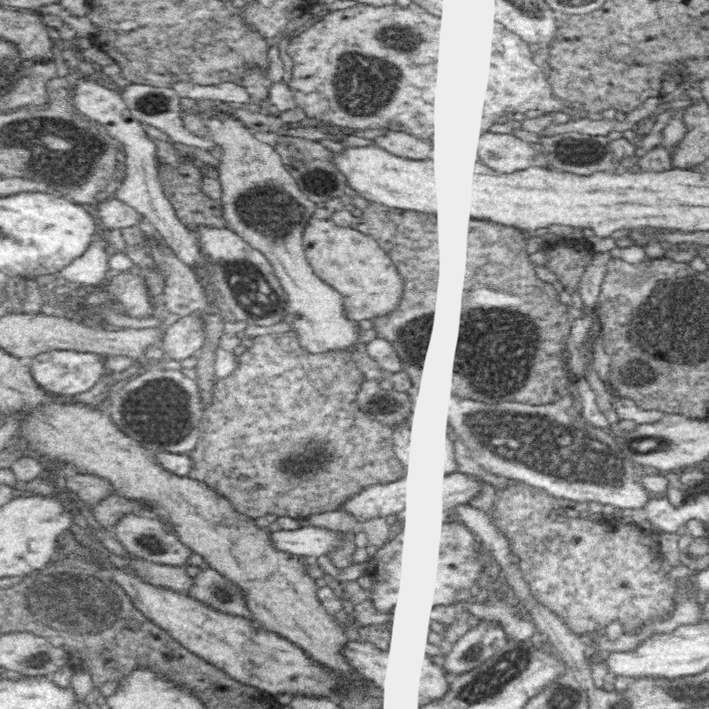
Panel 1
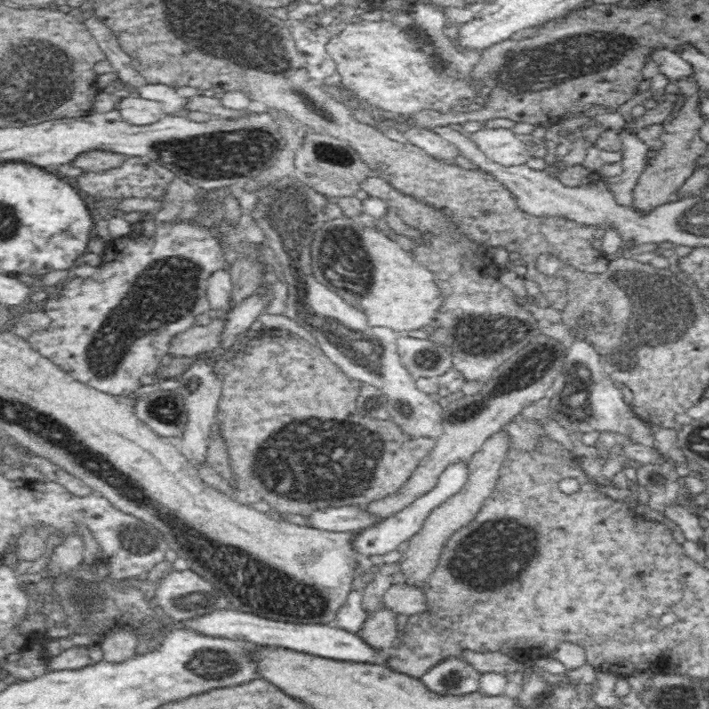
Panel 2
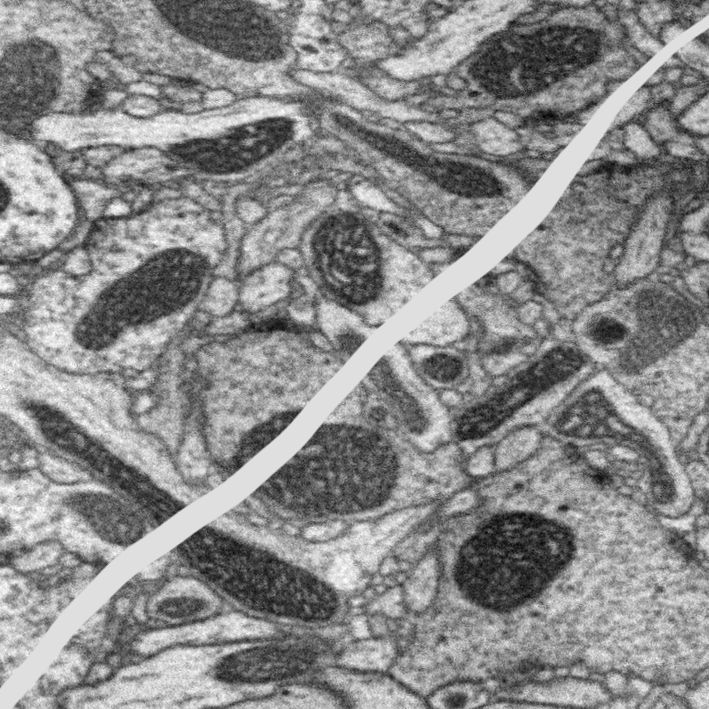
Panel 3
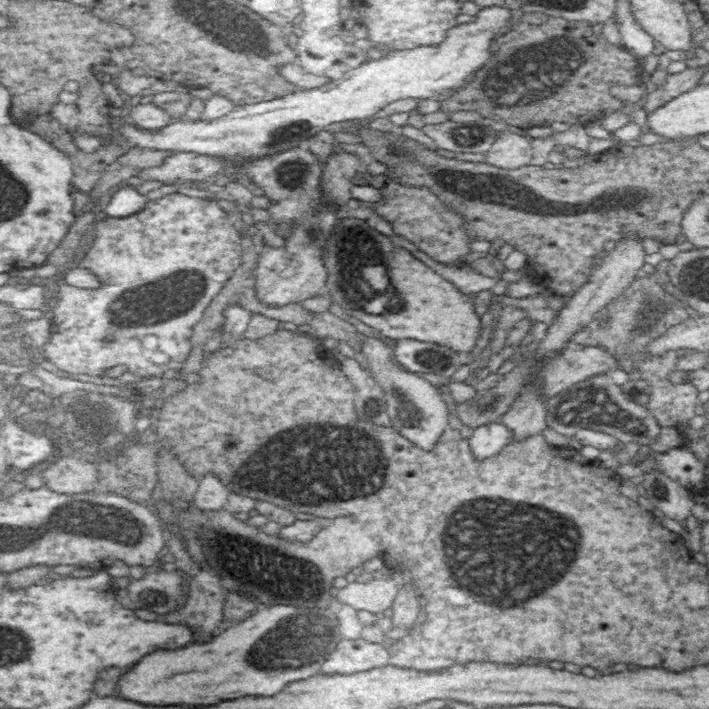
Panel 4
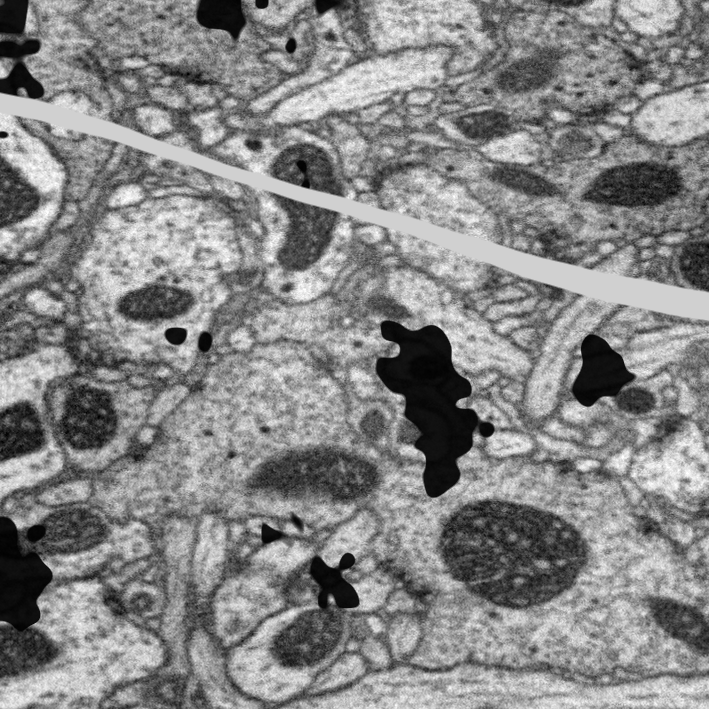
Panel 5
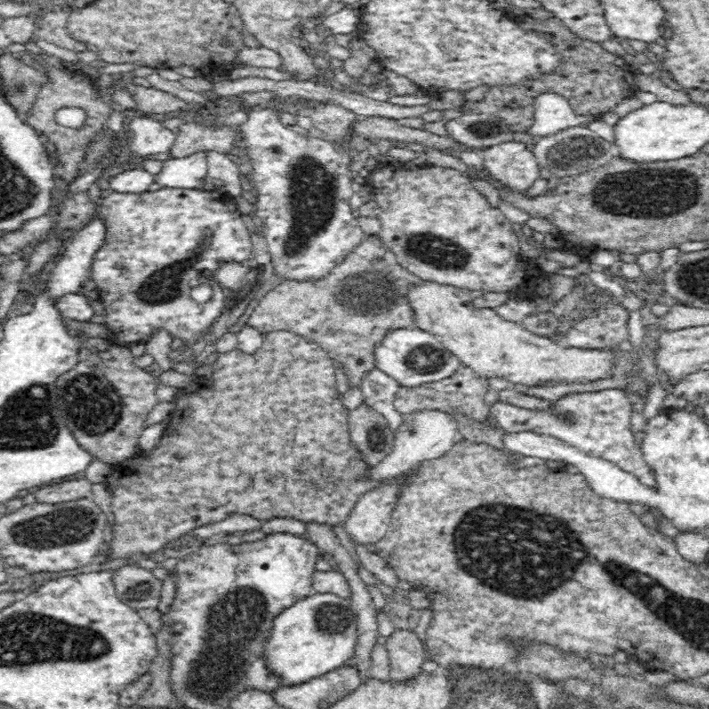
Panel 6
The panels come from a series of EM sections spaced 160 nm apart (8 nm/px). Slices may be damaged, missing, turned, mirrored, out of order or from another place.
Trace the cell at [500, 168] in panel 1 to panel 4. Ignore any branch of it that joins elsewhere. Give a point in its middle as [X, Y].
[512, 151]

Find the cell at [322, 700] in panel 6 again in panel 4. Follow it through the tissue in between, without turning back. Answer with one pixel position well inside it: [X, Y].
[350, 657]

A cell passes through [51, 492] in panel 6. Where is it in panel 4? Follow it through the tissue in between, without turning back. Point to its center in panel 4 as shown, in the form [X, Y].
[74, 476]

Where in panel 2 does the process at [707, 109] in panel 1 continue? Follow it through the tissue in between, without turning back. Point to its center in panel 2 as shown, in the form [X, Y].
[675, 163]

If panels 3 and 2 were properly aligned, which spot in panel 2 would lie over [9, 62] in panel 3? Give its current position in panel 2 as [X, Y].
[17, 70]

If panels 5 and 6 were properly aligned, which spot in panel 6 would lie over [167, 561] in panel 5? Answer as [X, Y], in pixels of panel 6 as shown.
[170, 551]

